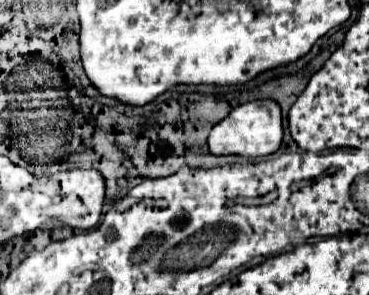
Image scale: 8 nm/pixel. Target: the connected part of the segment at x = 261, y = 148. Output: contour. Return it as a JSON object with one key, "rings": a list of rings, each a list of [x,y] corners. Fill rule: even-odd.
{"rings":[[[250,101],[236,107],[226,119],[212,127],[208,149],[212,155],[240,155],[248,159],[266,157],[280,149],[282,143],[282,115],[276,101]]]}

